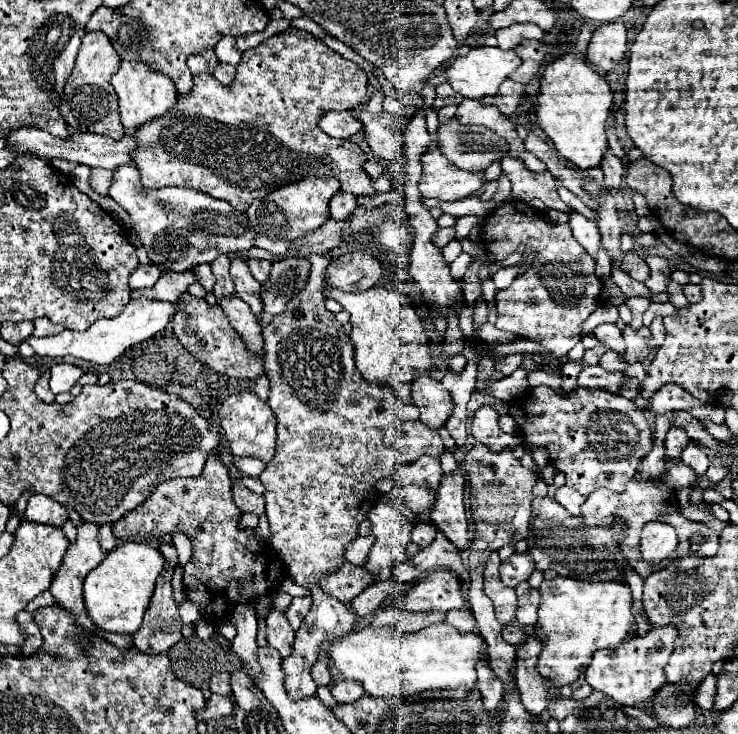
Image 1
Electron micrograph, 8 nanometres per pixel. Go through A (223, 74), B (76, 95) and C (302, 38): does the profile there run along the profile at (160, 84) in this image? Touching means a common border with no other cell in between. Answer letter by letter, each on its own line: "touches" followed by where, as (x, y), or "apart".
A: apart
B: touches (117, 97)
C: touches (158, 117)

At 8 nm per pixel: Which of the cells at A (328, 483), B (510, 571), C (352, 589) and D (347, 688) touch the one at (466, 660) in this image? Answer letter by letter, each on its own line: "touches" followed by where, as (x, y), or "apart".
A: touches (342, 637)
B: apart
C: apart
D: touches (357, 681)

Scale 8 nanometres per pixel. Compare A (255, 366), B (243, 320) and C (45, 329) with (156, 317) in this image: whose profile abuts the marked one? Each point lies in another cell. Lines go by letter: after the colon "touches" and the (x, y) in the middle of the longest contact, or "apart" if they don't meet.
A: touches (176, 311)
B: apart
C: touches (48, 335)

